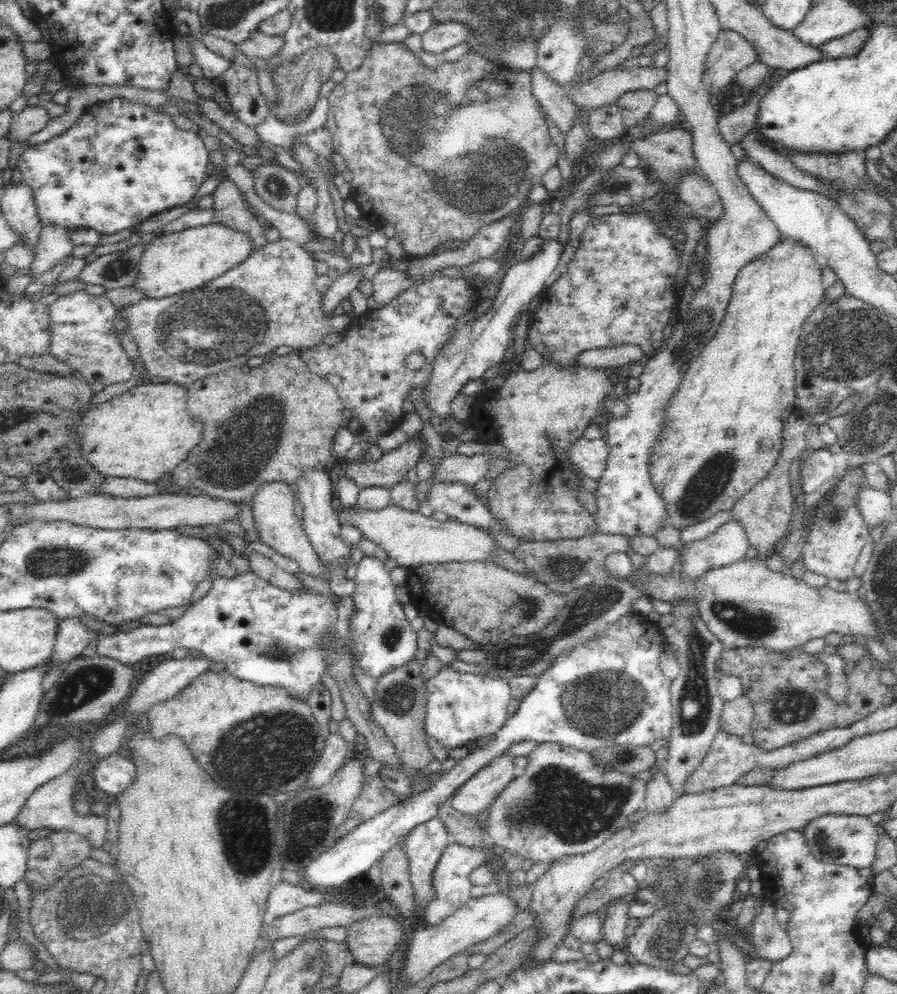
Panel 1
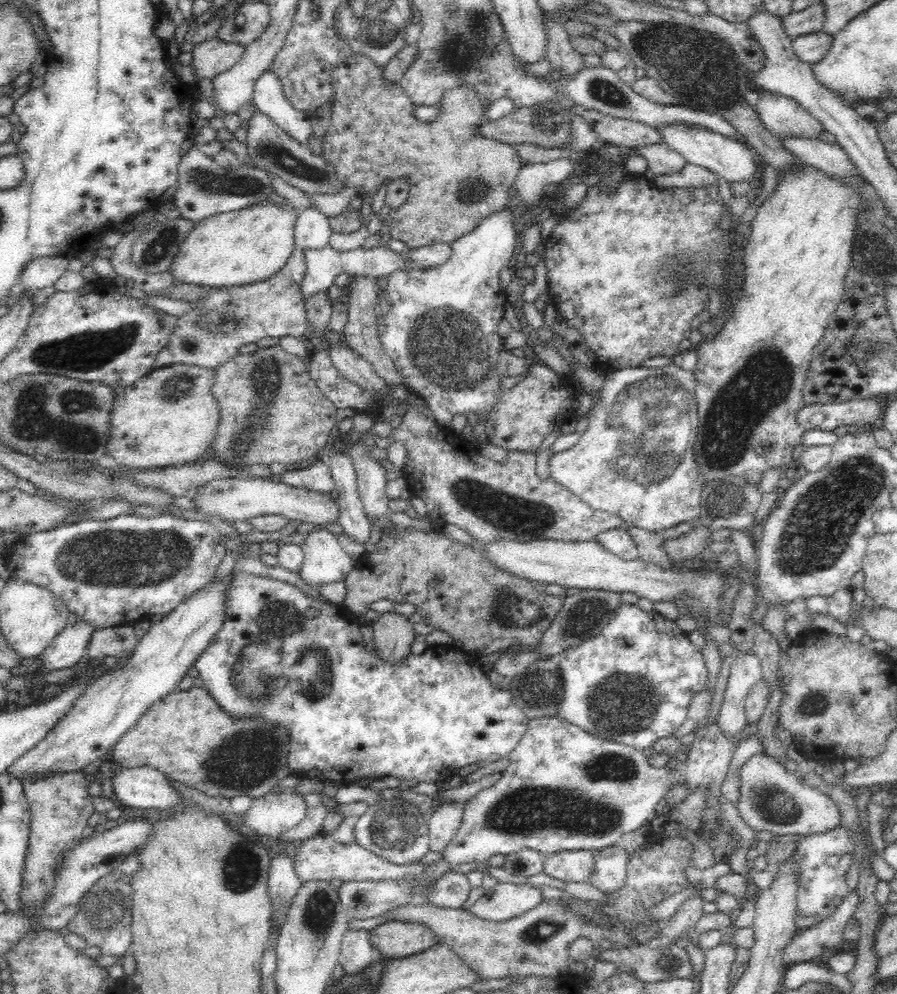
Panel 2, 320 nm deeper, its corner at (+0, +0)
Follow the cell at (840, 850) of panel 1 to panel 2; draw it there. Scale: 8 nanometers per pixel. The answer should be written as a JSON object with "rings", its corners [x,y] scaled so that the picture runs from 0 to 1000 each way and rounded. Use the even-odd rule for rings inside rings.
{"rings":[[[845,757],[836,761],[821,777],[824,786],[824,801],[816,807],[829,828],[843,837],[855,835],[862,840],[912,839],[938,829],[934,810],[909,791],[895,787],[894,779],[878,775],[876,768]]]}

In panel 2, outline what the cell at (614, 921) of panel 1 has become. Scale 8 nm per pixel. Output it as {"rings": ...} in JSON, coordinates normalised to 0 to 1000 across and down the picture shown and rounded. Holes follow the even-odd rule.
{"rings":[[[692,848],[660,856],[662,873],[656,883],[657,889],[672,898],[682,897],[696,889],[701,859]]]}

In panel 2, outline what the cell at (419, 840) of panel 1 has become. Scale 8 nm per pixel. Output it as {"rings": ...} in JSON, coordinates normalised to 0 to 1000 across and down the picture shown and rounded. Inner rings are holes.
{"rings":[[[437,802],[411,810],[395,831],[396,847],[407,855],[444,870],[458,870],[477,857],[477,822],[459,806]]]}

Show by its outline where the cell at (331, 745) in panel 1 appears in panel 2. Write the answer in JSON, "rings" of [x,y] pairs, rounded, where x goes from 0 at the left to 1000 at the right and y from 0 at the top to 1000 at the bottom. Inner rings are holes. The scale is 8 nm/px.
{"rings":[[[317,794],[312,799],[297,798],[294,801],[281,805],[272,819],[269,819],[270,829],[278,838],[310,842],[311,839],[323,835],[339,823],[342,813],[339,804],[337,804],[337,799],[328,798],[323,794]]]}

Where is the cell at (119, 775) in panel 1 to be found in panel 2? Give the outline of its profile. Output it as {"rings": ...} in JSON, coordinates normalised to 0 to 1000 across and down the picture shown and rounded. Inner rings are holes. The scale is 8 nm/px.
{"rings":[[[166,771],[132,773],[129,780],[126,782],[126,790],[130,805],[147,813],[173,813],[178,815],[190,813],[194,816],[205,809],[205,801],[202,801],[202,797],[194,793],[193,786],[183,778]]]}

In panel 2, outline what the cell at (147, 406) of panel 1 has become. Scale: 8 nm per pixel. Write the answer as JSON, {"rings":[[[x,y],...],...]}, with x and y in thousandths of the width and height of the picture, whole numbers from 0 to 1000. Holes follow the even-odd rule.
{"rings":[[[192,366],[172,370],[137,395],[128,397],[124,414],[124,430],[120,440],[119,458],[128,467],[154,473],[172,473],[183,469],[198,469],[224,461],[235,450],[244,432],[245,409],[236,396],[241,383],[241,372],[212,366]]]}

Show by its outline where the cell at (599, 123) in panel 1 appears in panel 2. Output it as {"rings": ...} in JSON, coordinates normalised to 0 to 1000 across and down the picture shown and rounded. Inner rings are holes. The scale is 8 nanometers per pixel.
{"rings":[[[651,111],[649,119],[667,134],[669,143],[680,146],[710,149],[728,144],[739,144],[731,130],[709,121],[681,119],[664,111]]]}

